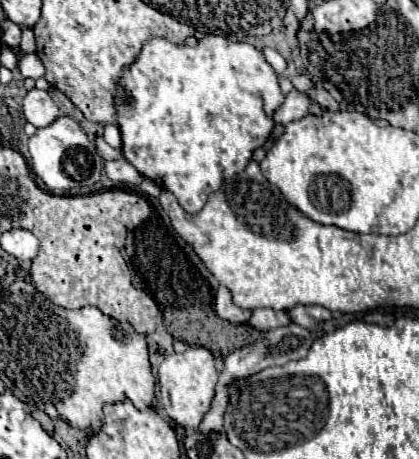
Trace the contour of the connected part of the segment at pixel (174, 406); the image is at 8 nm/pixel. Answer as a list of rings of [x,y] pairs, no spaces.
[[[190,346],[182,354],[166,356],[166,360],[158,368],[160,396],[166,414],[182,428],[196,430],[214,398],[216,380],[218,380],[218,372],[214,368],[214,356],[204,346]]]

